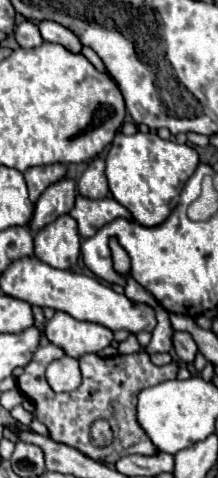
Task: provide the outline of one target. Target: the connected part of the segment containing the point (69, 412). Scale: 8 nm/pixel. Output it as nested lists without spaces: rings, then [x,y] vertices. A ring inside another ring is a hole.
[[[54,344],[40,346],[32,358],[32,362],[24,368],[24,374],[18,378],[18,390],[34,404],[36,418],[44,422],[50,430],[50,438],[56,442],[62,442],[66,446],[74,446],[82,454],[86,454],[92,460],[110,462],[120,460],[122,456],[130,454],[144,454],[150,456],[156,452],[156,446],[148,440],[146,432],[140,428],[136,420],[136,396],[140,390],[156,386],[166,380],[174,380],[178,372],[178,364],[170,362],[166,366],[154,366],[150,362],[150,356],[144,352],[136,352],[130,356],[112,356],[112,358],[100,358],[96,354],[80,356],[80,370],[82,370],[82,384],[74,392],[56,394],[50,384],[44,378],[46,372],[46,348],[52,348]],[[98,418],[110,418],[112,430],[114,430],[114,442],[110,446],[98,448],[90,440],[90,424]]]

